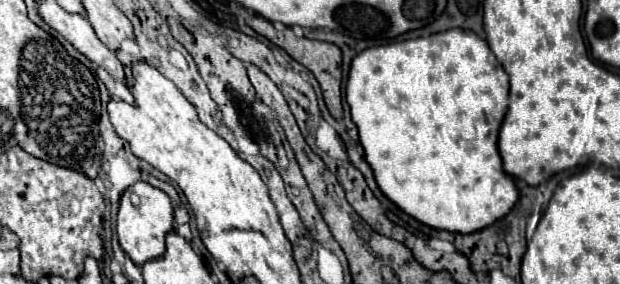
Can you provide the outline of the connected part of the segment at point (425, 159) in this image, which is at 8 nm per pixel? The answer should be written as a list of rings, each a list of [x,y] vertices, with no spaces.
[[[446,30],[446,32],[432,34],[428,38],[414,38],[414,40],[402,40],[402,42],[394,42],[394,44],[386,44],[386,46],[366,48],[352,60],[350,76],[348,76],[348,84],[346,84],[346,100],[350,104],[352,120],[358,126],[360,144],[364,146],[366,160],[374,170],[380,190],[398,208],[402,208],[406,214],[414,216],[418,222],[438,228],[438,230],[460,232],[460,234],[470,234],[470,232],[476,232],[476,230],[482,230],[482,228],[494,224],[496,220],[500,220],[502,216],[506,216],[512,210],[512,206],[516,204],[516,200],[520,196],[520,192],[516,188],[516,180],[514,180],[514,176],[504,172],[502,158],[498,152],[498,132],[500,132],[504,114],[508,110],[508,92],[510,92],[510,82],[508,82],[506,70],[492,54],[488,42],[482,40],[478,34],[474,34],[472,30]]]

